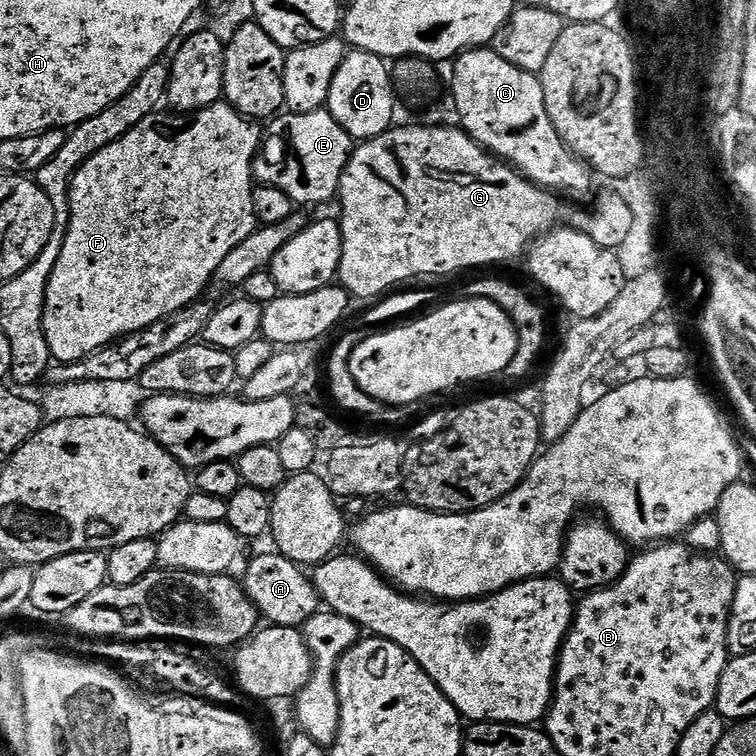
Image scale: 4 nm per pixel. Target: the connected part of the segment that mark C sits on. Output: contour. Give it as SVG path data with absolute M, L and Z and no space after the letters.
M488 46L461 52L455 57L452 66L452 100L460 115L458 124L477 144L481 144L504 163L511 164L521 176L525 176L539 188L547 188L548 191L565 197L584 196L591 190L594 173L564 145L558 130L554 130L554 122L550 122L550 114L546 114L546 98L537 73L527 72L506 62L506 58L502 58Z

